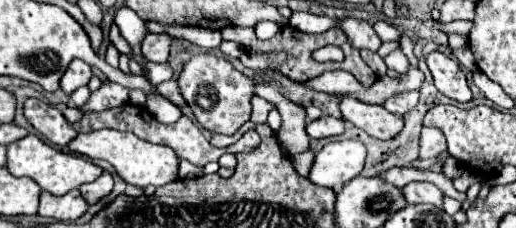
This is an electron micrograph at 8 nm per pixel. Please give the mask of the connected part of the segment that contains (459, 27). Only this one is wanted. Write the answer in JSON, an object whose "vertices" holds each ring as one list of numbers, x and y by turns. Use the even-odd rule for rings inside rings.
{"vertices":[[456,20,456,22,450,22,450,24,440,24,440,22,434,22,434,26,442,32,456,32,456,34,468,34,474,26,473,21]]}

